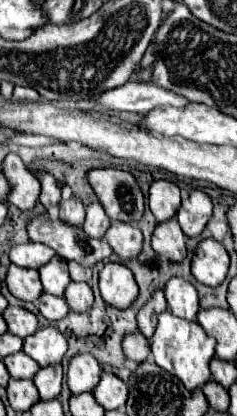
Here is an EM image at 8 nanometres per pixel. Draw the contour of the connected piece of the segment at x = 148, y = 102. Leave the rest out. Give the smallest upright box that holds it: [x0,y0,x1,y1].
[98,80,188,114]

